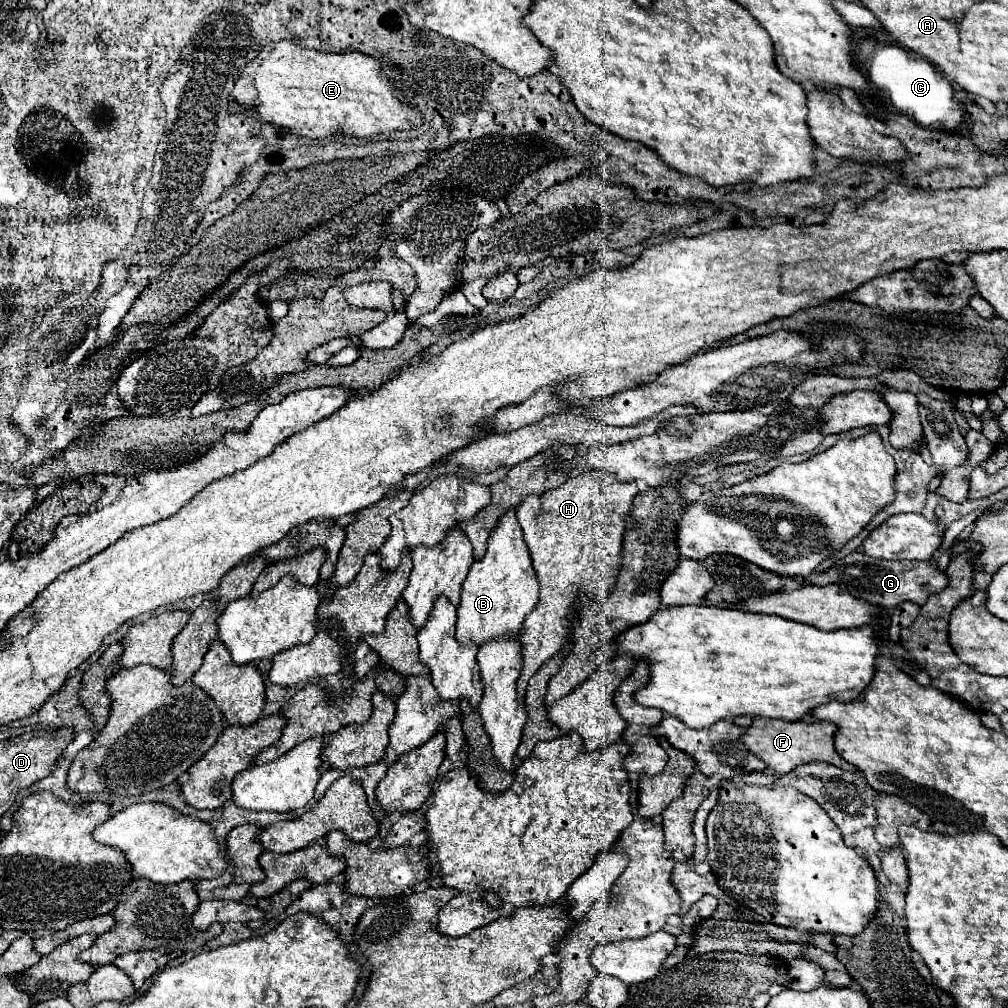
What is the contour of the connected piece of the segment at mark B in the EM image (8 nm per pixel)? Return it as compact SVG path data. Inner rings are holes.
M514 510L500 518L492 536L488 538L488 550L480 562L474 562L460 594L456 640L462 644L482 646L496 638L514 638L522 630L526 614L538 602L538 578L532 570L532 558L528 558L528 546L516 520Z

